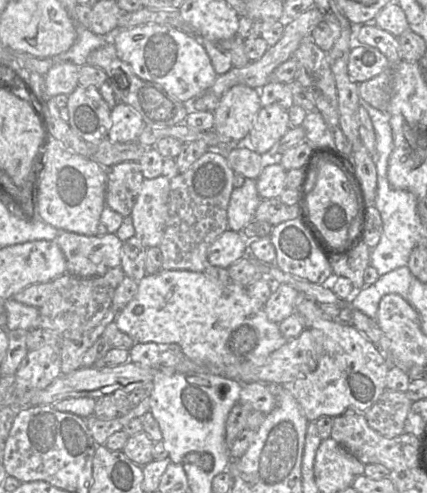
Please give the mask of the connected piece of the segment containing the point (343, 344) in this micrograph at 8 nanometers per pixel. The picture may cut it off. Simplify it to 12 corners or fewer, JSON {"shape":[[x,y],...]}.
{"shape":[[300,295],[323,333],[315,371],[289,387],[309,422],[364,414],[386,389],[385,355]]}

